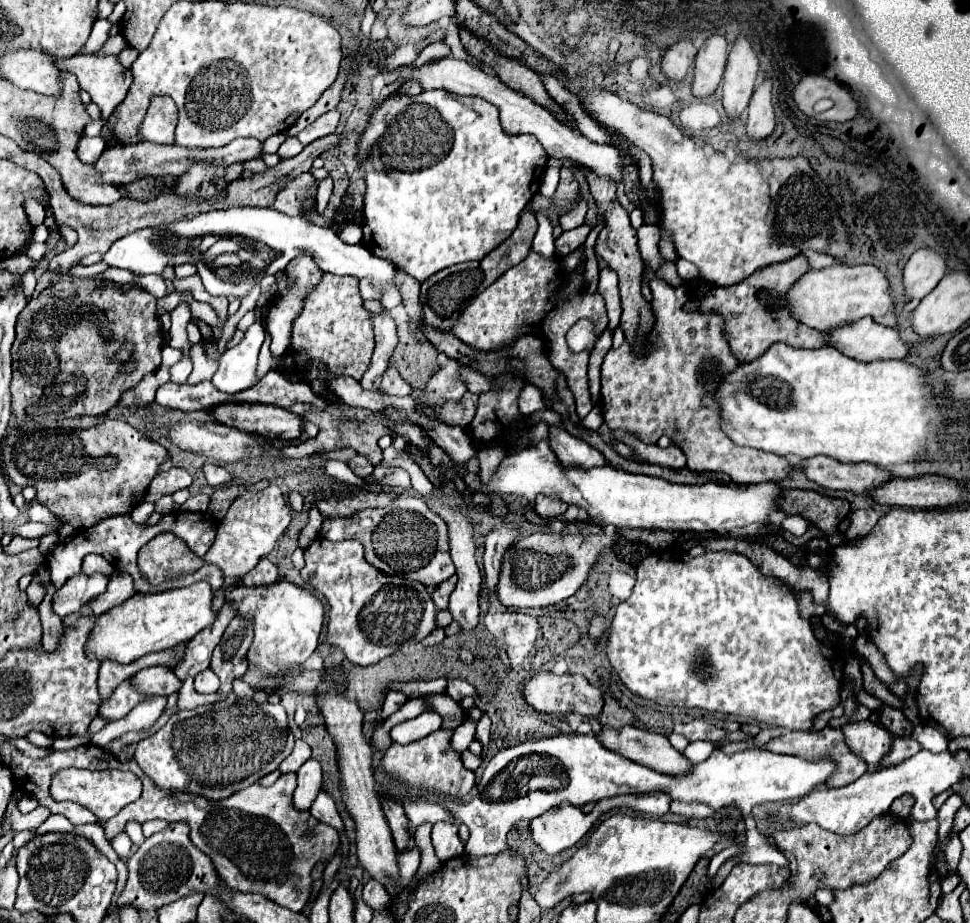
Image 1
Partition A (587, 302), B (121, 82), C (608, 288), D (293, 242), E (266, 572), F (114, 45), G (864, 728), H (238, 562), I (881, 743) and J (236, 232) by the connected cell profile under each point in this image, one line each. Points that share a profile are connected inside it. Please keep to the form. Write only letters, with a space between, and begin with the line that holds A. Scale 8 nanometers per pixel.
A
B
C
D J
E
F
G I
H

